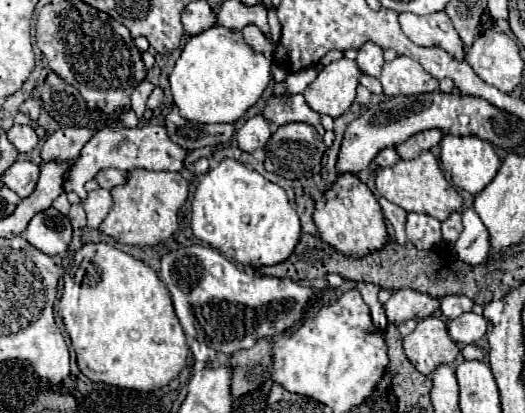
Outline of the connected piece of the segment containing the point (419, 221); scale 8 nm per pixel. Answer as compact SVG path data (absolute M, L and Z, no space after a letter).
M414 212L408 214L406 234L408 234L408 240L420 250L428 250L442 240L440 222L428 214L414 214Z

